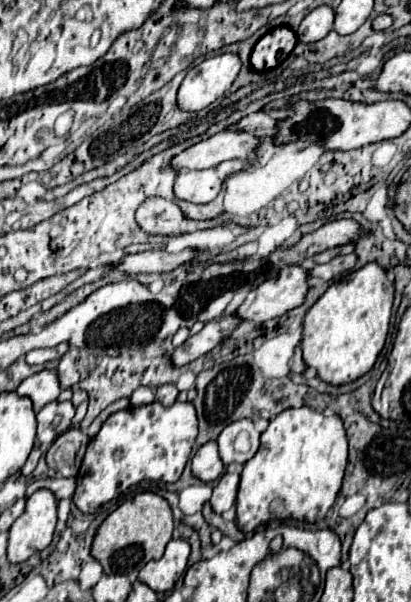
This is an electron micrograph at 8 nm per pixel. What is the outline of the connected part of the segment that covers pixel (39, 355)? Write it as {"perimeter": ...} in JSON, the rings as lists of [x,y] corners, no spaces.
{"perimeter":[[[60,343],[58,347],[52,347],[52,349],[34,349],[34,351],[26,353],[26,363],[30,363],[30,365],[42,365],[42,363],[60,359],[66,351],[68,351],[68,343]]]}

